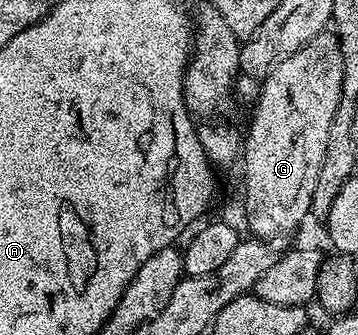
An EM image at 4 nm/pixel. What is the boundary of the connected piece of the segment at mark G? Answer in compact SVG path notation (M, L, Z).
M335 33L314 36L298 52L294 52L268 73L260 87L260 96L254 102L256 111L248 126L248 138L242 142L244 160L244 210L248 213L251 237L277 240L283 234L296 230L304 217L309 217L314 200L314 184L322 172L322 156L326 156L326 136L342 92L342 48Z

